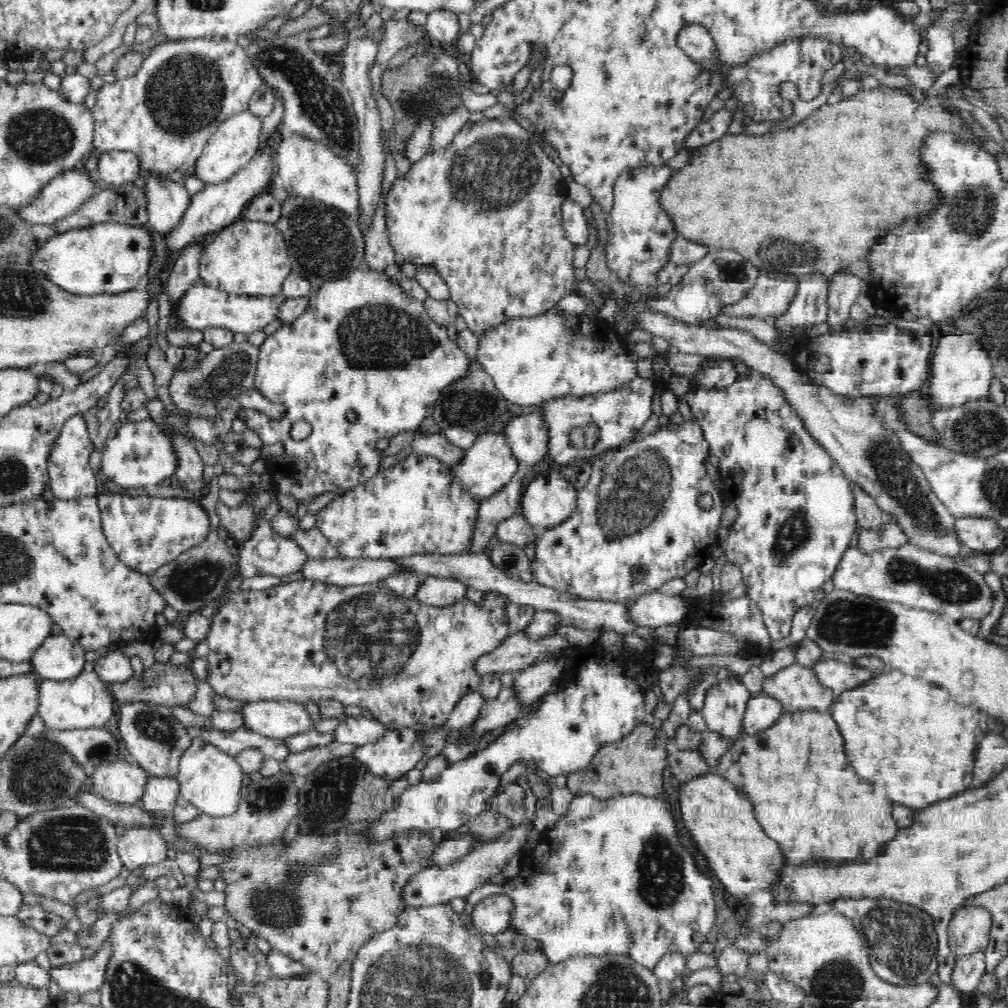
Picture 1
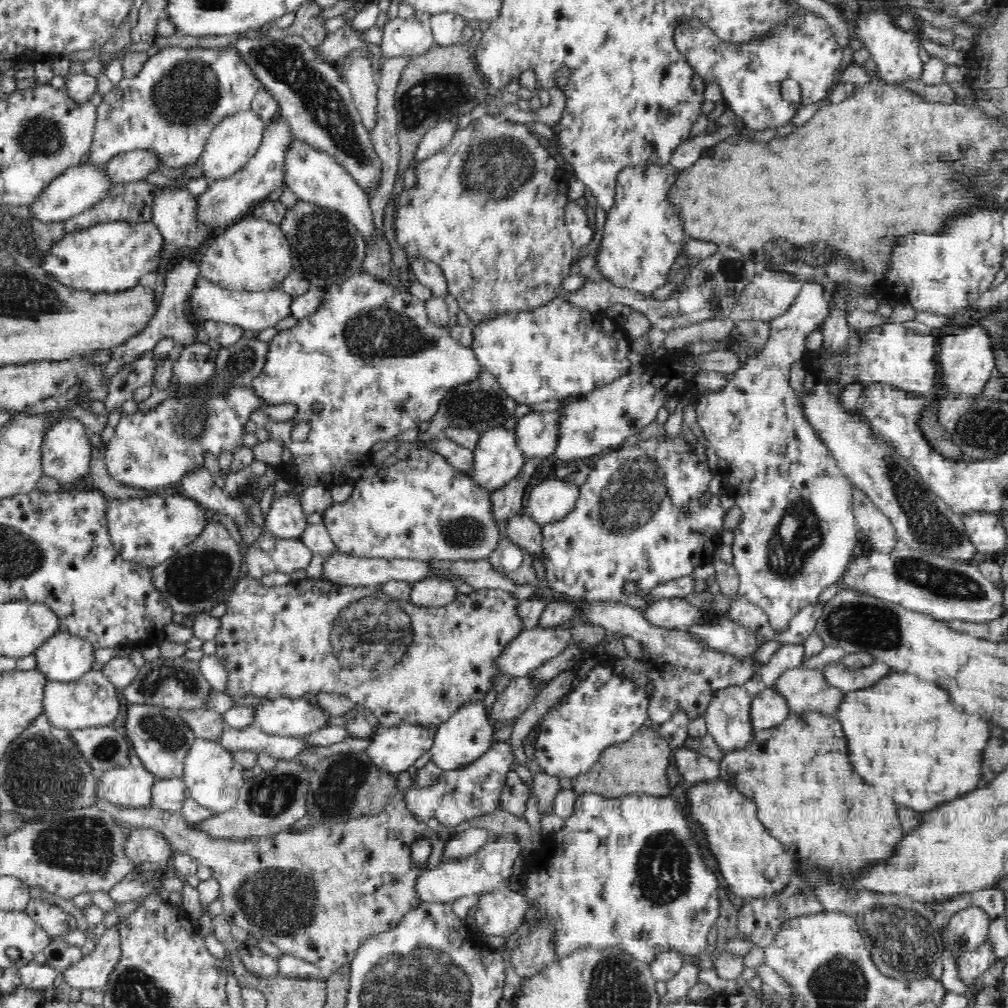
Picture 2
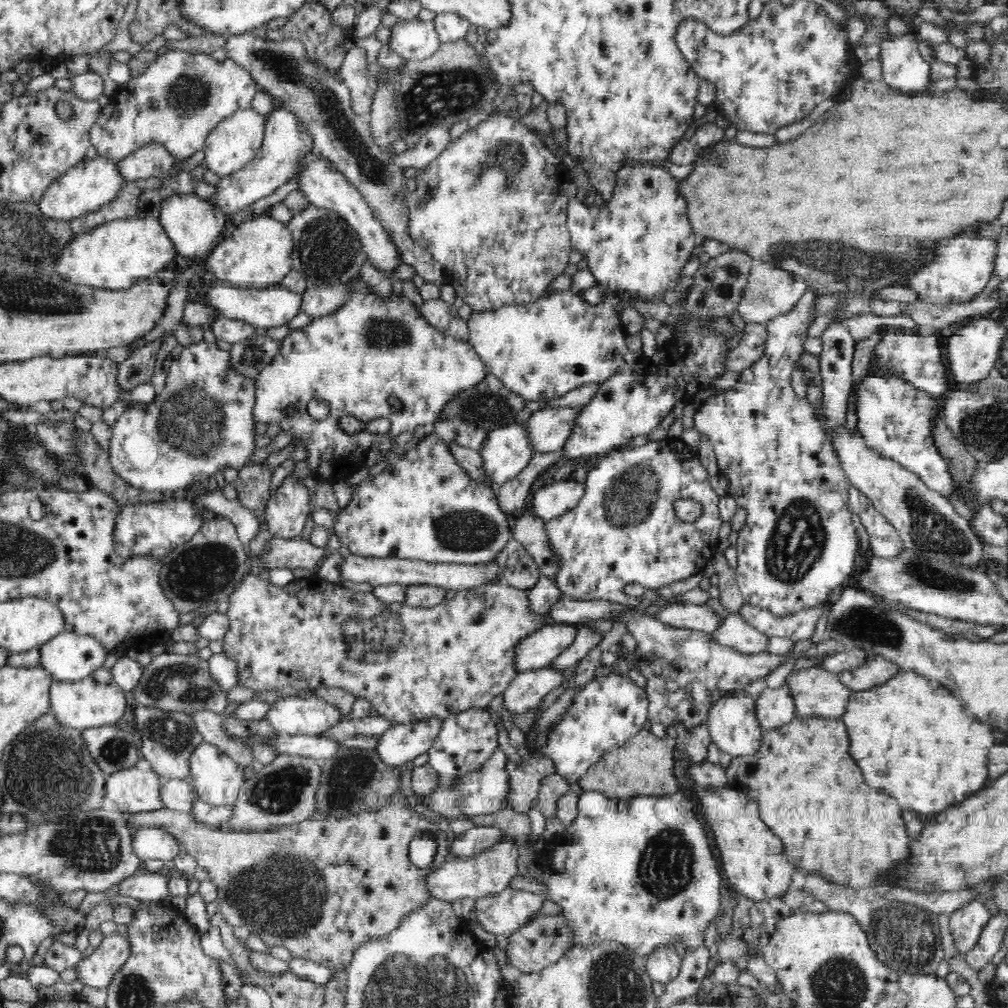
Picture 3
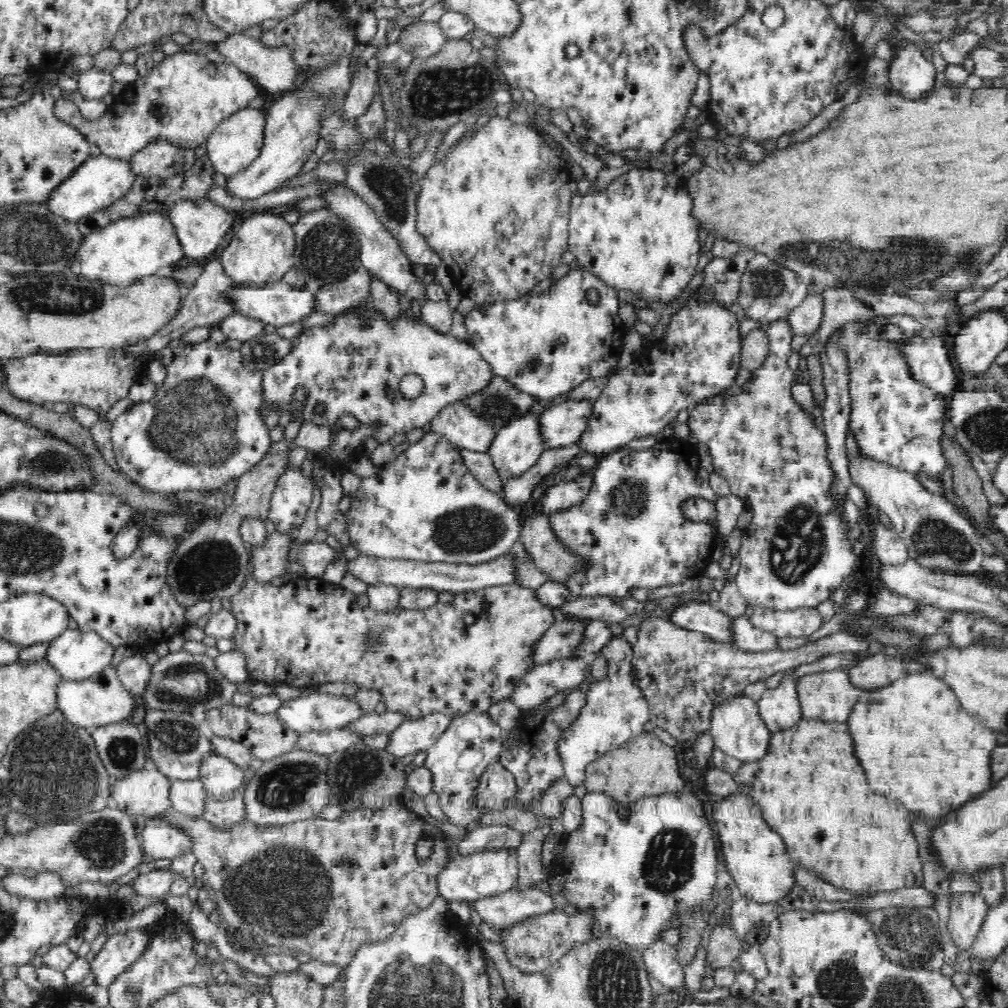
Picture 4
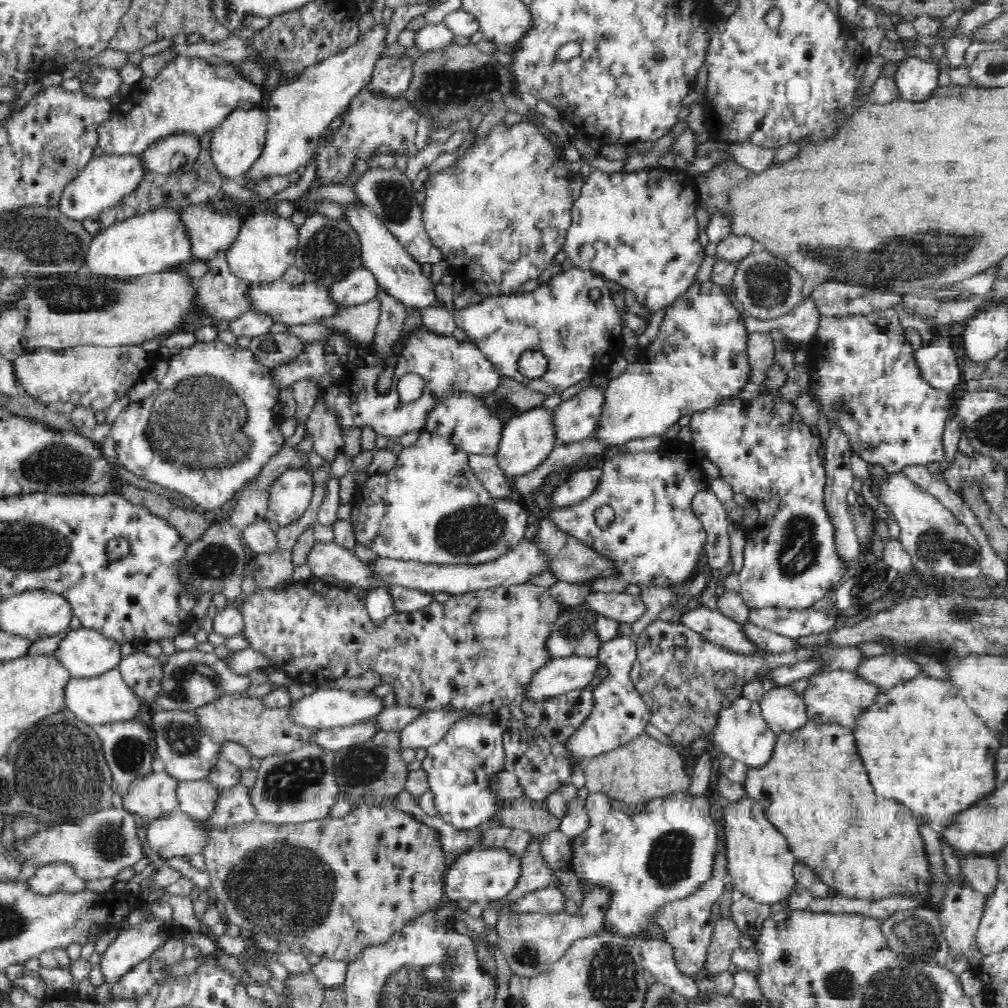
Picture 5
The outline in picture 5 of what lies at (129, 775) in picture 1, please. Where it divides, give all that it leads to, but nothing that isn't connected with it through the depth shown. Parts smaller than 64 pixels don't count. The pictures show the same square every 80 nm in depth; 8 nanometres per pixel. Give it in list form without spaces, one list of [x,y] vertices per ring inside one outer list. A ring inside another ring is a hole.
[[[154,771],[150,776],[134,780],[130,792],[122,795],[122,806],[139,819],[170,816],[180,806],[178,784],[180,781],[168,772]]]

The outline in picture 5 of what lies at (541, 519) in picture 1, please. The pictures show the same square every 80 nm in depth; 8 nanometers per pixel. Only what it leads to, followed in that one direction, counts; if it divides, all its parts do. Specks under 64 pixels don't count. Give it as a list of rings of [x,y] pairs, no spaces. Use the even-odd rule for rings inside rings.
[[[598,466],[574,471],[568,481],[558,485],[552,492],[552,506],[569,507],[590,498],[601,484],[602,474],[604,469]]]

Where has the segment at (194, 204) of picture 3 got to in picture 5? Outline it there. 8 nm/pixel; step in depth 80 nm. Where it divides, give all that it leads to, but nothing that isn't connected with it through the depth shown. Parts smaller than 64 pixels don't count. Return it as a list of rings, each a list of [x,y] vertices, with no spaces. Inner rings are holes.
[[[204,204],[180,210],[193,246],[194,258],[210,260],[216,254],[227,254],[237,242],[242,220],[234,215],[214,215]]]

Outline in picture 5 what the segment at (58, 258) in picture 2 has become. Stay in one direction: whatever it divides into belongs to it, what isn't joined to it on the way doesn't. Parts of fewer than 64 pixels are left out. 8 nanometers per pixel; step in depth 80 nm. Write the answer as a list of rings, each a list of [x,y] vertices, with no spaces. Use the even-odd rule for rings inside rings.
[[[156,208],[145,214],[116,222],[94,235],[94,241],[86,254],[87,271],[85,273],[128,280],[134,276],[178,269],[183,262],[190,263],[194,259],[192,246],[193,243],[180,210]]]

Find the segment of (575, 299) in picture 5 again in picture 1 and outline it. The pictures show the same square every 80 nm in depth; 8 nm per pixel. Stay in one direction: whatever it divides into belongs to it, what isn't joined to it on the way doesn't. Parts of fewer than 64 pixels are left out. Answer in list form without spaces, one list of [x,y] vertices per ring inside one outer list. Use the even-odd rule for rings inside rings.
[[[552,307],[531,317],[515,316],[487,328],[478,336],[478,350],[473,360],[492,376],[496,388],[506,400],[518,406],[542,405],[548,400],[583,397],[621,387],[631,378],[638,378],[636,364],[631,361],[626,340],[615,327],[608,327],[597,316],[568,313]]]

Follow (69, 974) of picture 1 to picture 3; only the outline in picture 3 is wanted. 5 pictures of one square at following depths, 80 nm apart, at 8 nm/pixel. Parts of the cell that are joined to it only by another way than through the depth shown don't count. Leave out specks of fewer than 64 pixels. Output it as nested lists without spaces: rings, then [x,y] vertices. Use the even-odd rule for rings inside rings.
[[[117,932],[106,935],[98,948],[76,966],[77,978],[94,988],[108,987],[114,974],[128,963],[132,952],[133,944],[128,935]]]

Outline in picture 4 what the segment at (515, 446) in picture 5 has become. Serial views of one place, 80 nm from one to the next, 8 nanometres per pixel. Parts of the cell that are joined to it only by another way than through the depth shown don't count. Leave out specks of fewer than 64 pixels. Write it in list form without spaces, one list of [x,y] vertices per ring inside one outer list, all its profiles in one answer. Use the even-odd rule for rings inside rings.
[[[530,412],[530,414],[526,413],[516,420],[511,420],[506,426],[498,429],[488,454],[494,461],[494,467],[498,469],[498,475],[506,483],[510,478],[528,472],[538,462],[542,452],[546,452],[546,449],[546,439],[544,439],[544,431],[542,431],[540,414]]]

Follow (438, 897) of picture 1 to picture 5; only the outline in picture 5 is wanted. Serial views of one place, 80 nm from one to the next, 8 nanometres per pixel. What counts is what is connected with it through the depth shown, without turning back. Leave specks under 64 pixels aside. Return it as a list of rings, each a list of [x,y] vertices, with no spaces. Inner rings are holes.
[[[504,847],[476,848],[468,854],[462,854],[454,859],[446,872],[446,901],[462,905],[478,902],[485,905],[506,896],[521,878],[522,861],[518,855]]]

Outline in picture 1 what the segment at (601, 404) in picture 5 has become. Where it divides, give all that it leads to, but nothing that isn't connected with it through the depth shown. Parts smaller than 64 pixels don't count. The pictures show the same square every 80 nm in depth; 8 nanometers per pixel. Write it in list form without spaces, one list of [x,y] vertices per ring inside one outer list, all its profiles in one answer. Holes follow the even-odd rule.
[[[544,413],[514,416],[504,433],[520,464],[532,466],[548,454],[550,427]]]

